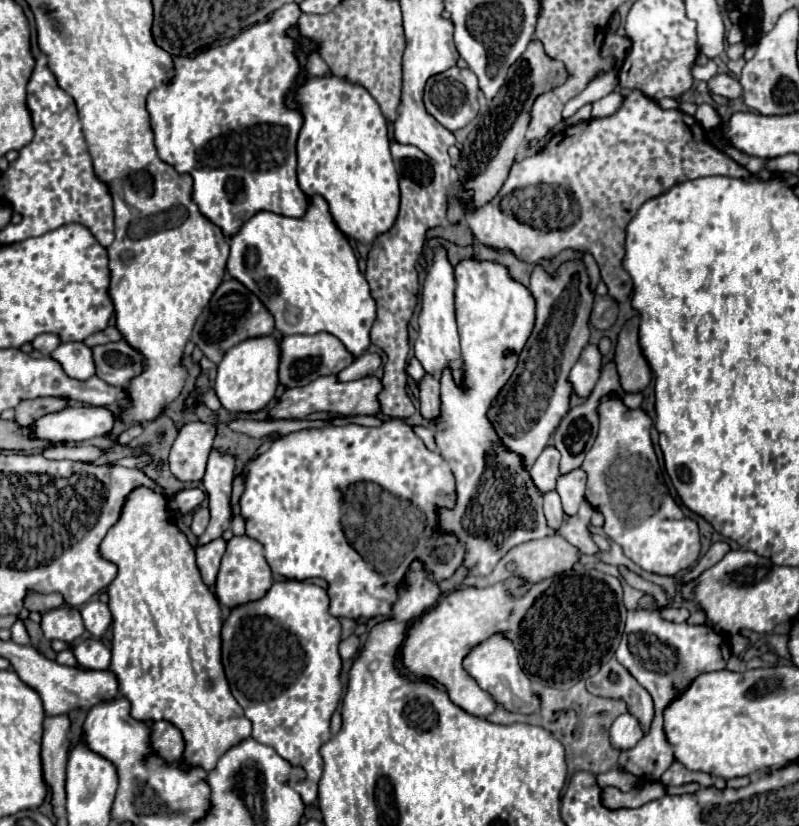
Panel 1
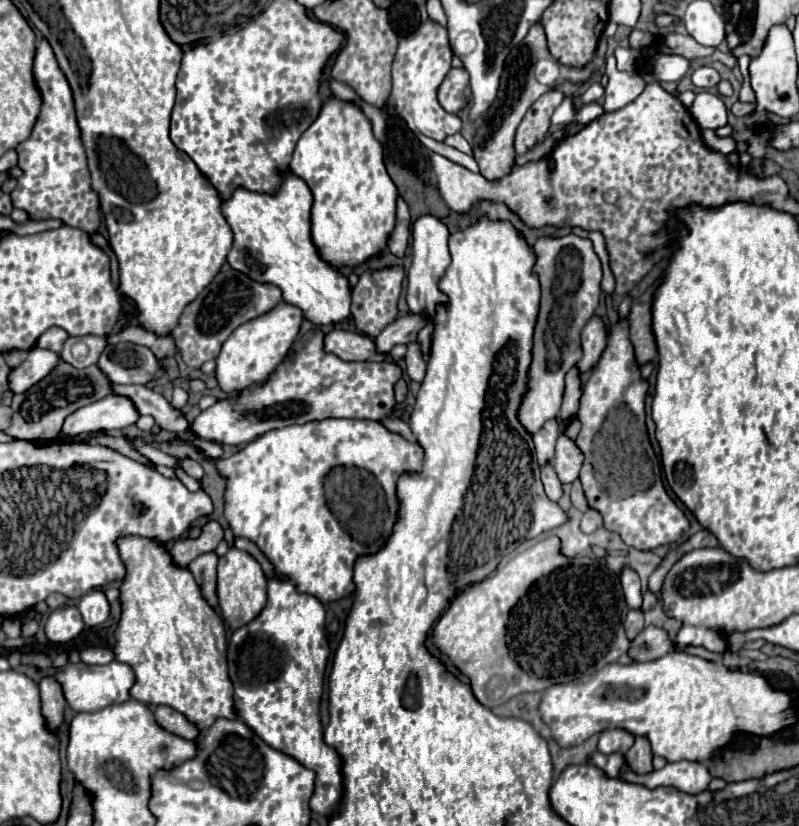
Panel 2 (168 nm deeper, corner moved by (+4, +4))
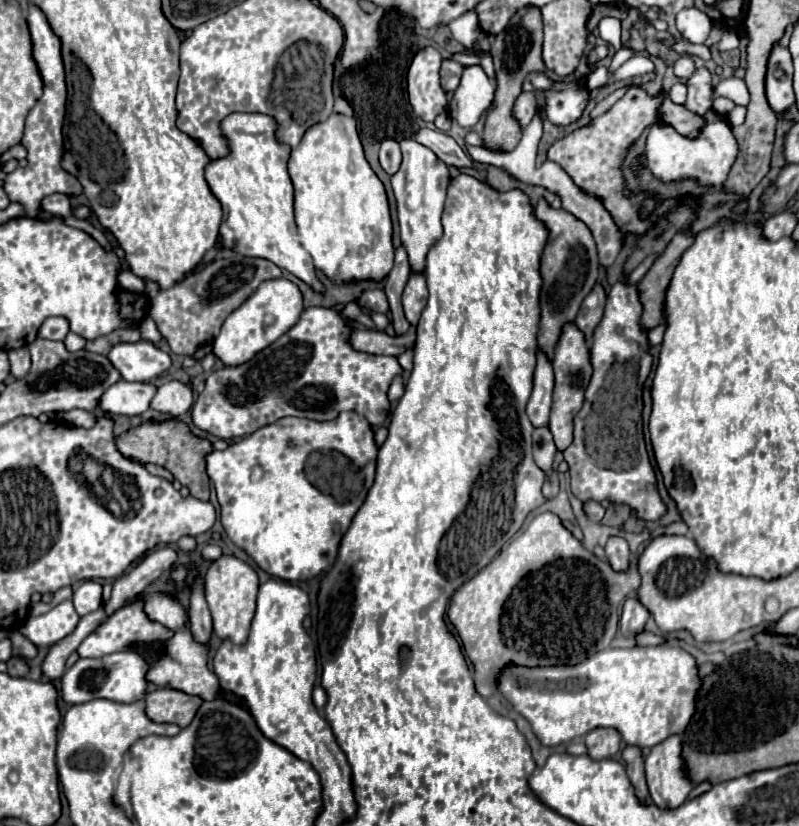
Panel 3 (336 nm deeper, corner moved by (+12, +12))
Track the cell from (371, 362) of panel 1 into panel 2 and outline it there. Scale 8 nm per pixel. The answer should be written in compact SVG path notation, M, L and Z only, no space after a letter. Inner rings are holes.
M409 312L407 316L397 318L395 322L391 322L377 338L377 350L387 354L395 344L409 344L411 340L417 338L417 332L421 328L425 328L429 324L429 318L425 314L413 314Z

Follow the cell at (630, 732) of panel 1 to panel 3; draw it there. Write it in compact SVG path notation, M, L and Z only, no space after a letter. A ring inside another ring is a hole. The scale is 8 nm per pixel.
M595 728L585 736L585 744L593 760L603 760L619 752L621 736L615 728Z

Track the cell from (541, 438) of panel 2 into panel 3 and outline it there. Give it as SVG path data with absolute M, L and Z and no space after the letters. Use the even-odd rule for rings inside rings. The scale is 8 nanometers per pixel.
M537 354L537 368L535 368L535 382L533 394L527 404L527 416L535 428L543 428L549 424L551 408L553 408L553 368L545 356Z

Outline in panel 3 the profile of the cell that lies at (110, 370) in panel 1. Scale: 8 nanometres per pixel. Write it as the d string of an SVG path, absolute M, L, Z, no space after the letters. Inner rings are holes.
M147 340L119 342L109 350L107 358L127 382L149 382L171 366L169 354Z

